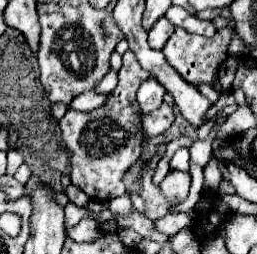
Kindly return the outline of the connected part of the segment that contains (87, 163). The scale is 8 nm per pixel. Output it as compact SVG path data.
M127 51L123 55L123 65L119 69L119 85L113 93L109 93L105 105L91 113L79 113L69 109L65 117L59 121L61 145L65 147L69 157L71 183L81 187L91 199L111 201L115 197L125 195L123 175L141 157L141 131L137 115L139 109L135 93L147 77L149 73L143 71L135 55Z

